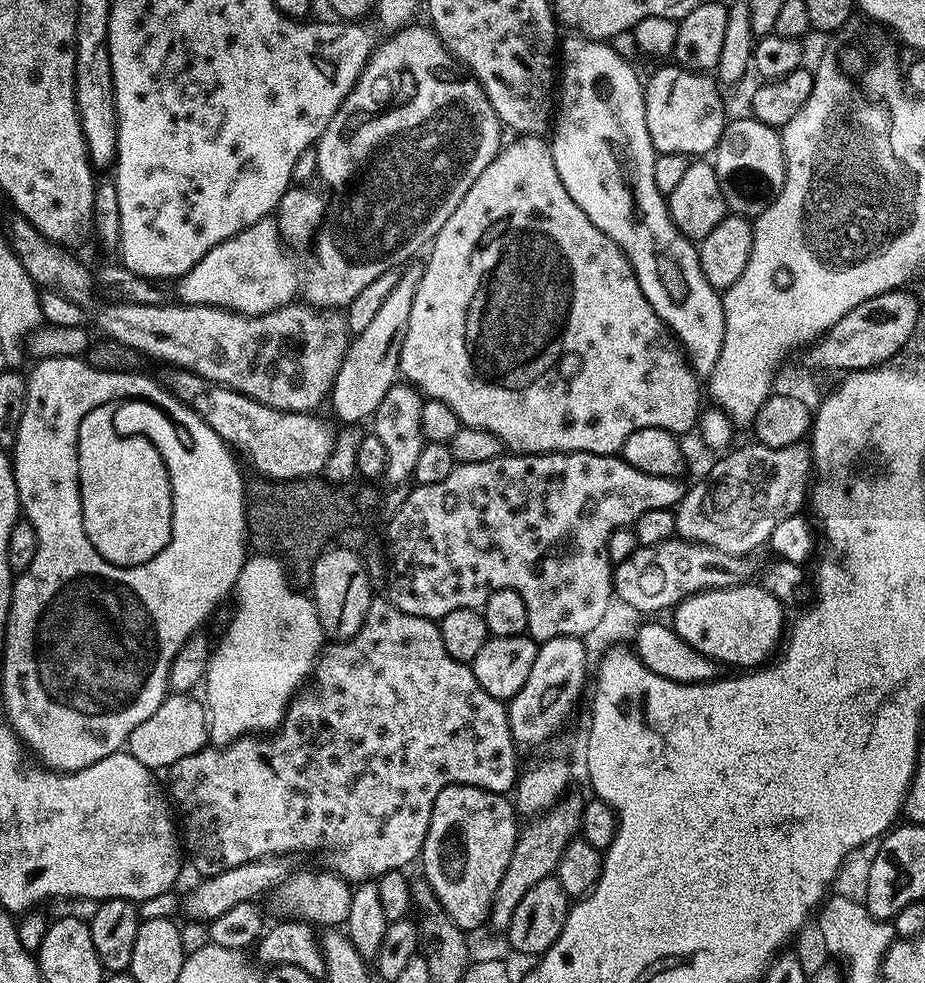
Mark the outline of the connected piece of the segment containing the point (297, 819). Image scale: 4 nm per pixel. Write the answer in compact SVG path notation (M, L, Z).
M386 598L373 599L366 614L366 622L362 622L362 630L358 630L354 638L329 643L321 651L314 669L315 680L316 688L309 687L293 696L284 716L284 723L275 732L249 734L223 746L205 746L202 750L174 762L172 767L167 769L167 791L178 813L178 824L182 829L182 848L187 859L189 856L193 866L200 871L201 877L222 874L226 868L242 866L246 862L261 860L267 856L288 856L293 854L292 852L324 852L328 858L327 867L343 880L353 885L361 884L363 880L376 880L390 871L401 871L407 863L422 856L426 830L430 830L434 798L438 798L438 794L442 794L446 786L469 784L501 794L511 793L515 789L518 779L518 745L510 730L505 701L496 700L486 694L478 678L474 678L471 667L465 661L456 660L449 654L442 642L437 621L406 614L395 608Z

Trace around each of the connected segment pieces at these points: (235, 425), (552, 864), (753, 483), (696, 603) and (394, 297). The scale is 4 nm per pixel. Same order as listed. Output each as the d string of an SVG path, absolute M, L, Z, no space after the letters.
M172 366L167 371L168 373L162 376L164 387L169 392L173 392L187 408L194 410L198 414L198 418L202 418L202 422L206 422L206 426L210 426L210 430L214 430L214 434L218 434L218 438L222 438L229 448L235 450L241 457L244 455L260 471L257 473L261 477L279 482L281 480L316 478L323 473L326 462L338 443L338 435L336 436L335 430L326 421L319 420L319 415L311 412L274 410L246 394L236 392L233 388L200 376L190 368Z
M565 795L553 808L529 819L525 823L528 825L525 828L523 825L519 829L514 854L510 854L510 866L506 866L506 874L502 874L502 882L498 882L498 890L494 890L494 902L492 909L488 911L489 925L493 924L500 930L506 930L510 926L510 918L514 918L514 909L518 906L518 902L522 902L526 890L530 890L530 886L536 885L537 882L542 882L542 878L553 875L566 846L577 839L585 801L572 795Z
M759 442L744 444L740 449L721 455L720 460L708 472L705 480L697 482L693 488L685 491L683 498L676 505L676 536L695 544L705 544L714 550L722 550L722 554L747 557L747 552L755 548L764 548L770 534L782 522L782 518L790 518L805 507L810 496L810 481L814 475L812 467L812 450L807 443L791 444L781 448L771 448Z
M745 582L733 588L711 588L686 598L676 605L671 613L670 627L679 635L683 642L693 647L699 654L715 660L720 666L737 664L737 669L751 670L773 659L772 651L781 647L786 636L786 620L784 624L785 605L774 594L761 588L759 583Z
M408 266L400 272L400 281L390 290L390 298L382 302L376 317L366 330L355 333L344 355L342 366L332 383L330 405L337 418L344 424L356 424L359 420L371 421L382 398L397 383L400 370L402 342L406 338L406 326L410 322L410 306L414 306L414 294L418 290L421 269Z

